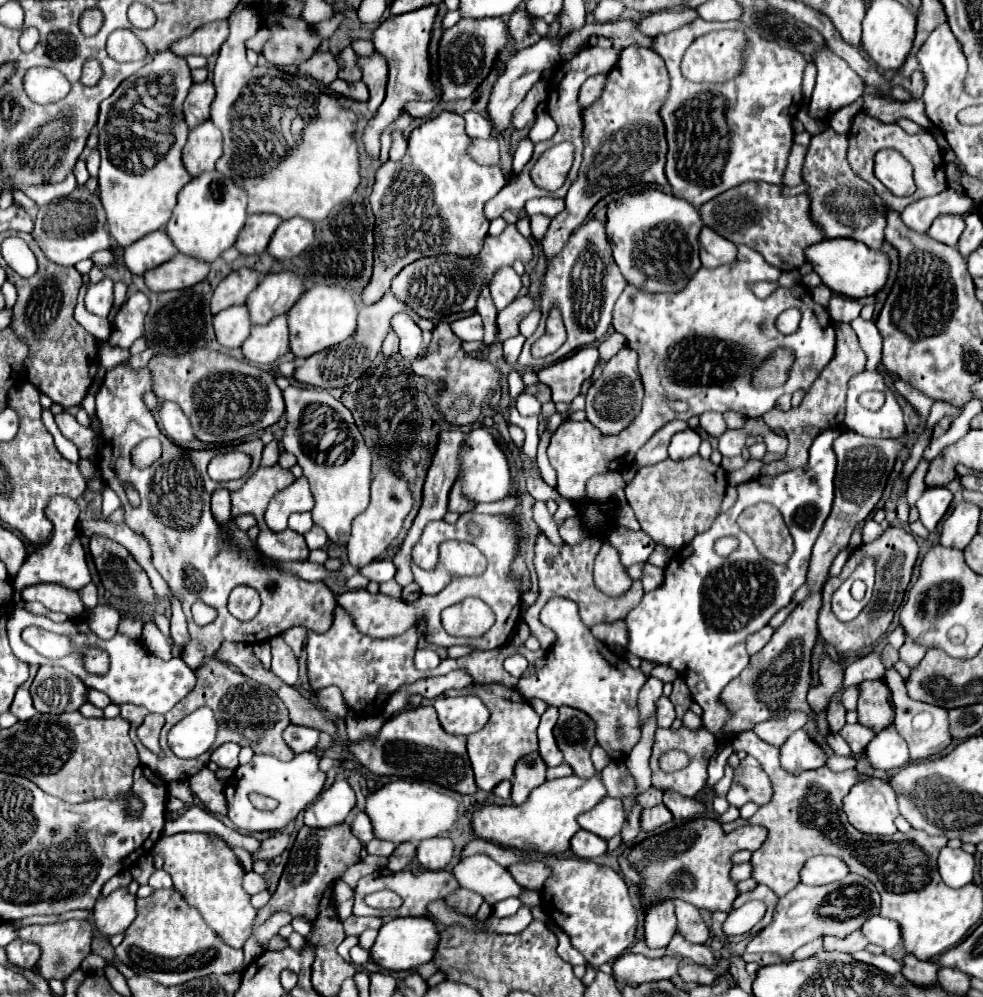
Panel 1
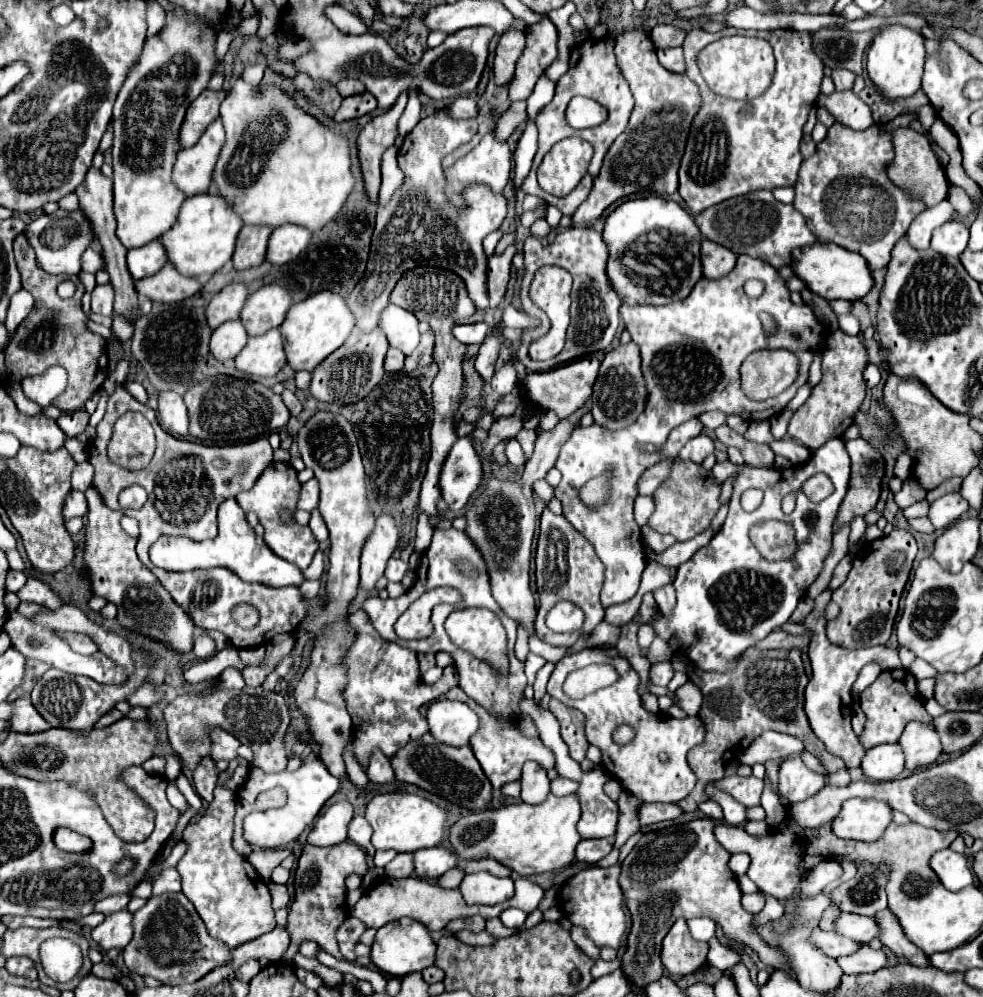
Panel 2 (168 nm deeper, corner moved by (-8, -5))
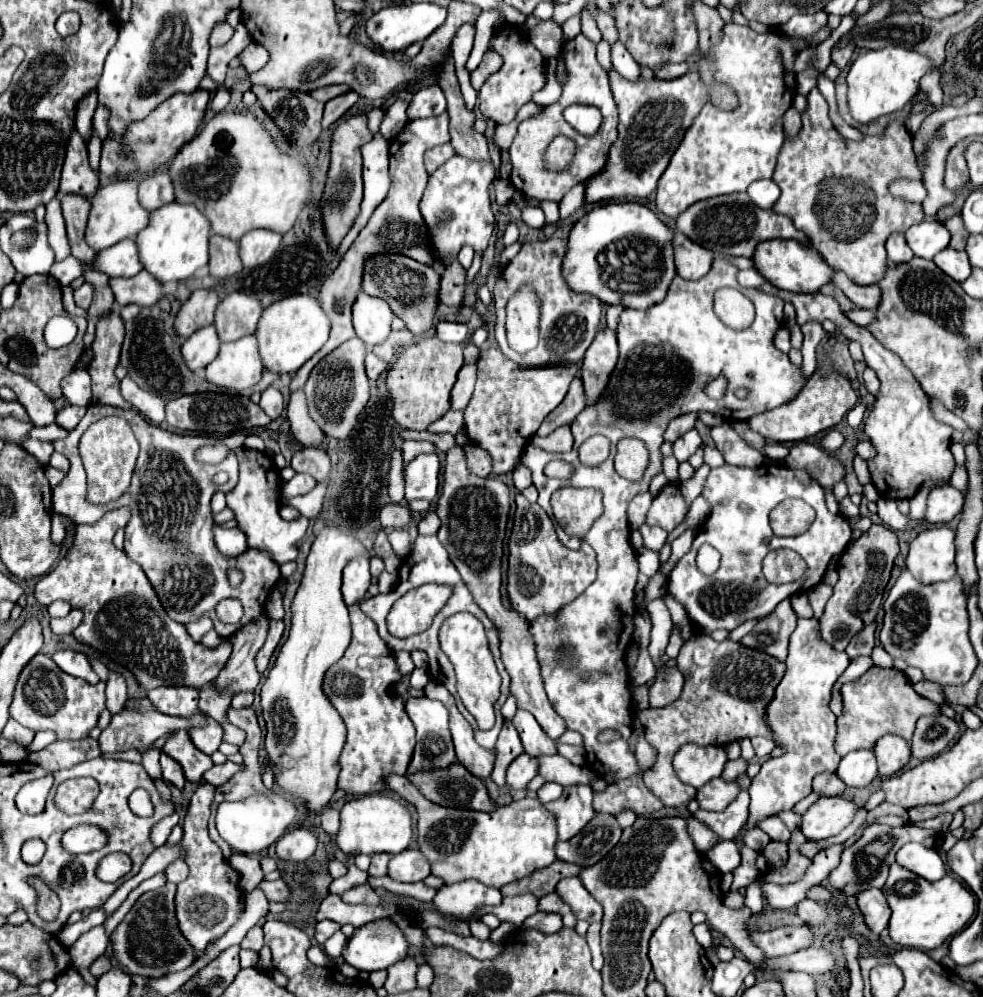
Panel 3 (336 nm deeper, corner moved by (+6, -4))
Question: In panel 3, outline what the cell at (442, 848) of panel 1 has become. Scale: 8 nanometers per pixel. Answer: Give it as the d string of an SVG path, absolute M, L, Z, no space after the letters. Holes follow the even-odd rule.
M404 850L392 856L388 876L396 882L420 882L430 874L428 860L418 850Z

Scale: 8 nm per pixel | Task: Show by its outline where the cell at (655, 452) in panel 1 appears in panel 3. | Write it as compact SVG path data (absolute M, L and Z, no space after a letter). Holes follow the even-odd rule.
M694 414L676 416L676 418L670 422L670 426L668 426L666 434L664 434L664 440L668 440L668 442L678 440L684 432L688 432L690 428L694 428L694 422L696 422L696 416L694 416Z

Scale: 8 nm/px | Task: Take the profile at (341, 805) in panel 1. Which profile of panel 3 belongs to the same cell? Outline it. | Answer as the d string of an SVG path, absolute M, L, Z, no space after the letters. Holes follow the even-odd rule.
M292 830L284 834L276 844L276 854L280 860L300 864L308 860L318 844L318 836L310 830Z

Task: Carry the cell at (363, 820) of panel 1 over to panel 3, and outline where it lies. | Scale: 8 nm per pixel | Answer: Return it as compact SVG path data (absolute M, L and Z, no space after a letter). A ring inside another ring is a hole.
M326 808L324 812L322 812L322 828L328 832L328 834L336 834L338 832L338 828L340 828L340 818L338 818L338 810L334 810L334 808Z

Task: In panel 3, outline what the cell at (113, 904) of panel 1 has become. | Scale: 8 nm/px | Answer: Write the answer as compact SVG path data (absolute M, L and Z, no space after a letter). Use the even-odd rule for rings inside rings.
M96 926L92 930L88 930L86 934L82 934L70 948L66 948L66 952L70 954L72 960L72 968L90 968L90 964L104 954L108 946L108 936L104 932L104 926Z

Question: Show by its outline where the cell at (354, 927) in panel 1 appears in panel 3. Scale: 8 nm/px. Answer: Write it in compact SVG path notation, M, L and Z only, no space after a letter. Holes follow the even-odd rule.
M322 920L322 922L318 922L318 924L314 926L314 940L322 946L336 930L340 930L340 924L336 924L336 922L332 922L332 920Z

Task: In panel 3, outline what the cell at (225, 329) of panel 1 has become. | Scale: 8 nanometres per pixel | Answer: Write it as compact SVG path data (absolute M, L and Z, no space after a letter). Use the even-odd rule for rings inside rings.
M214 326L200 328L188 340L182 342L182 360L190 370L206 368L218 354L220 340L214 332Z

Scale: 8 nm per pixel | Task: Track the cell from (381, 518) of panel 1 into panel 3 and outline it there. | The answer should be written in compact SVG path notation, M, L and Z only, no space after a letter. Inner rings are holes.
M368 556L354 558L346 568L344 568L344 578L342 578L342 598L348 606L360 604L366 598L368 586L370 586L370 570L368 570Z

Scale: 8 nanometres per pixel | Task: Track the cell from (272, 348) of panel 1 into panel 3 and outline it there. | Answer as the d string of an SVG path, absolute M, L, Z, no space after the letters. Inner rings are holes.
M244 336L220 346L218 356L206 366L206 380L214 386L240 392L258 384L262 370L256 338Z

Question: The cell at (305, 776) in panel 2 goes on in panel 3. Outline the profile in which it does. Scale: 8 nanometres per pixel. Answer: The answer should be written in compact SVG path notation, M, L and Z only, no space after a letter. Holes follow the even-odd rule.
M274 790L270 796L252 796L242 802L220 802L216 812L216 828L220 836L230 842L230 848L242 854L258 854L272 846L286 828L294 822L296 806L294 800Z

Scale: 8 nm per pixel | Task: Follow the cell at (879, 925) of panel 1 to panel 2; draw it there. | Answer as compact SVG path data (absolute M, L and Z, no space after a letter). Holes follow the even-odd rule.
M840 913L836 929L840 935L846 935L860 943L870 943L872 939L880 939L882 935L882 929L874 917L860 917L854 913Z

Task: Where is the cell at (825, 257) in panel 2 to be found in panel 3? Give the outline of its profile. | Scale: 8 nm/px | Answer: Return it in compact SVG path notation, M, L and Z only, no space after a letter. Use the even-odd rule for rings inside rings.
M766 240L752 252L752 262L766 282L788 292L816 292L832 278L832 266L818 252L806 252L796 240Z

